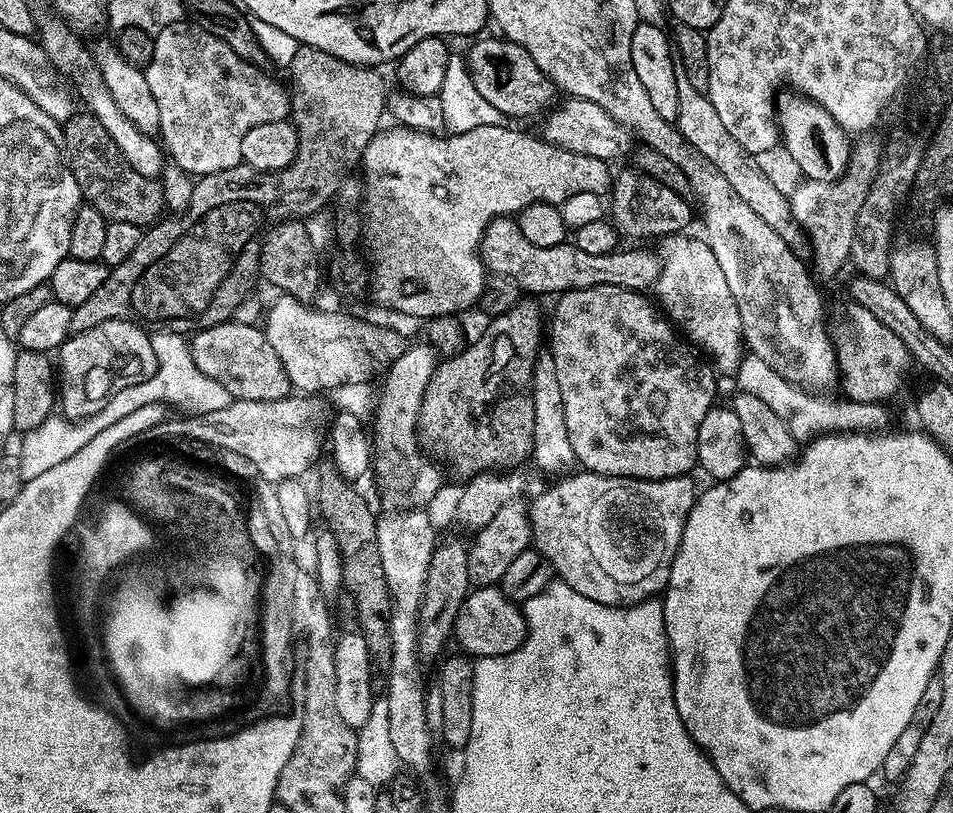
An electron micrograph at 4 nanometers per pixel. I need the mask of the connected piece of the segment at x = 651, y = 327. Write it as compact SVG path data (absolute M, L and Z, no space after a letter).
M590 286L576 288L572 292L563 293L552 312L552 345L550 351L554 358L554 374L558 382L558 390L562 390L562 410L566 418L566 434L570 434L570 446L574 446L577 461L587 471L597 472L603 476L629 476L631 480L665 480L671 476L682 476L691 473L696 458L696 439L698 426L702 418L714 406L712 400L716 396L717 373L711 367L703 368L697 353L691 347L679 348L672 344L668 348L668 328L670 324L662 315L661 309L651 299L647 300L644 292L635 292L622 286Z

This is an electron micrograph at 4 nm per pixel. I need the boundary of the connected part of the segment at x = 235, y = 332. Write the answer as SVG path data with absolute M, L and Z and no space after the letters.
M217 322L213 328L203 328L195 333L191 337L190 347L194 366L198 366L206 378L214 378L214 382L230 390L237 400L270 402L282 399L293 391L292 379L286 374L274 346L255 324Z

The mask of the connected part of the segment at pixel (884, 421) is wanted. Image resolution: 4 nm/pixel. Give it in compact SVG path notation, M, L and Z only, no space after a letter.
M748 354L740 361L740 368L734 374L739 391L746 394L754 394L756 398L762 398L778 418L787 422L797 437L806 438L811 434L827 434L829 432L862 432L865 430L884 430L889 427L888 412L883 403L871 404L870 402L854 402L847 398L840 400L827 400L827 395L813 394L805 390L799 384L791 384L778 370L774 370L762 358Z

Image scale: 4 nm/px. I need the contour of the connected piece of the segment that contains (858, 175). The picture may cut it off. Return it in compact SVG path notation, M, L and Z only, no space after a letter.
M860 138L860 140L851 145L849 154L849 162L845 168L844 175L836 181L816 181L807 178L799 178L796 182L784 182L783 189L787 195L788 202L791 206L791 214L795 218L796 224L800 225L800 231L805 234L808 244L812 246L814 254L814 266L817 272L830 278L836 275L850 260L850 250L854 238L854 226L856 215L859 214L859 207L865 201L867 192L871 188L871 184L875 180L876 172L879 170L879 162L881 156L881 141L864 140L868 138Z

